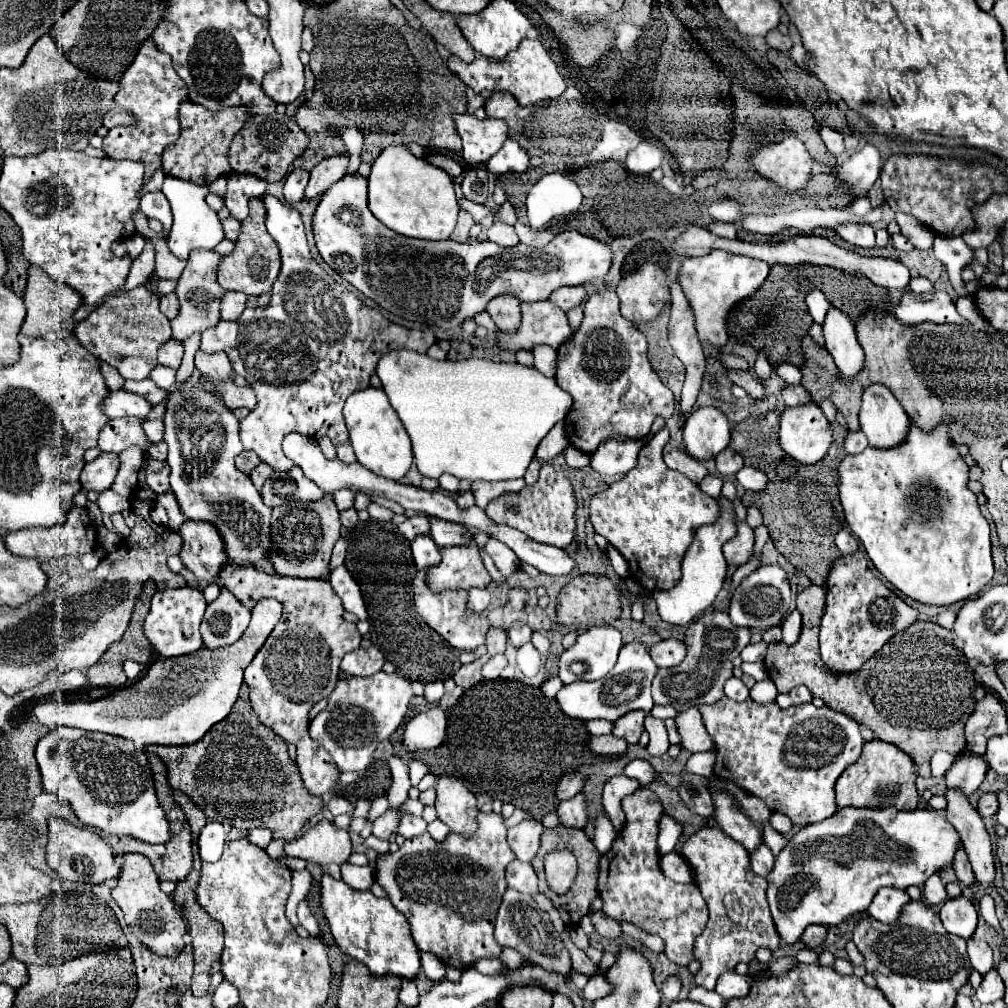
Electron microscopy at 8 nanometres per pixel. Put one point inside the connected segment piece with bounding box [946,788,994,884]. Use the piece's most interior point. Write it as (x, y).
(973, 833)

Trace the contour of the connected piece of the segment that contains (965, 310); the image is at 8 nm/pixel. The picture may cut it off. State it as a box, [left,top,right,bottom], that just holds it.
[956,298,990,330]

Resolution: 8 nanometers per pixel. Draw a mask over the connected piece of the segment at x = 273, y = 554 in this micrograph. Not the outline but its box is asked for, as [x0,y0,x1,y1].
[268,494,340,580]

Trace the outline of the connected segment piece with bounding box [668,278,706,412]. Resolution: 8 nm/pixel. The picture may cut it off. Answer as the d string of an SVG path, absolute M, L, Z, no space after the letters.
M678 278L672 280L670 290L672 290L672 312L670 312L668 334L670 334L670 346L674 348L676 356L686 366L686 380L684 380L684 388L682 388L680 410L688 412L698 398L706 358L702 354L700 338L698 338L696 326L694 326L692 308L688 304L688 298L686 298Z

